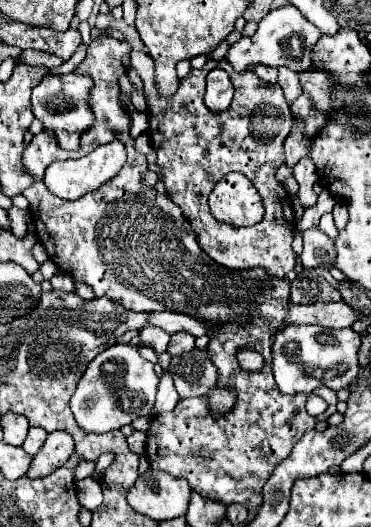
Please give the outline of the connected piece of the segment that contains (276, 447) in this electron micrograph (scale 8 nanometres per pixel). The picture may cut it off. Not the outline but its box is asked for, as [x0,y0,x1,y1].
[22,35,338,509]

